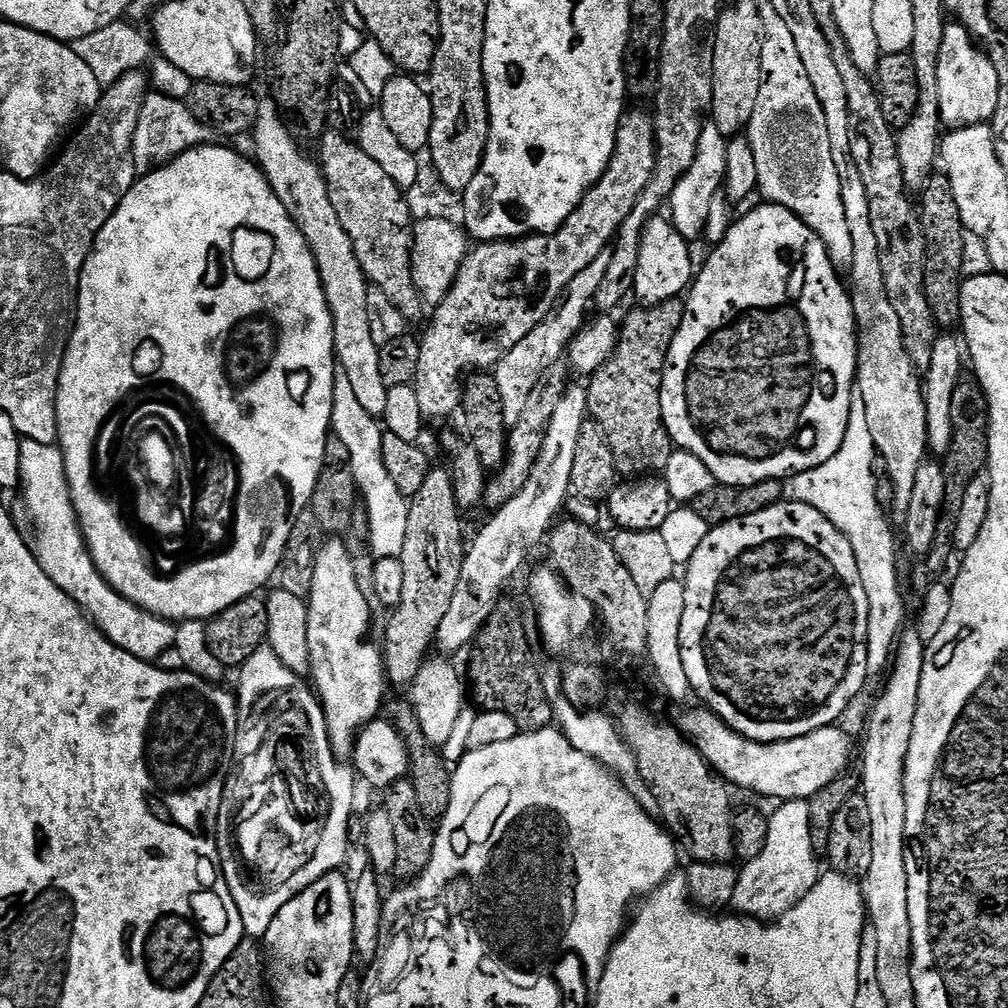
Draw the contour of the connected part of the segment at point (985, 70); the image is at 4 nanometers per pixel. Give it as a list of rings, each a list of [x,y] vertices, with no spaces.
[[[945,23],[942,50],[938,54],[938,106],[941,125],[955,130],[975,124],[988,124],[998,110],[999,101],[998,72],[994,70],[988,55],[961,24]]]

